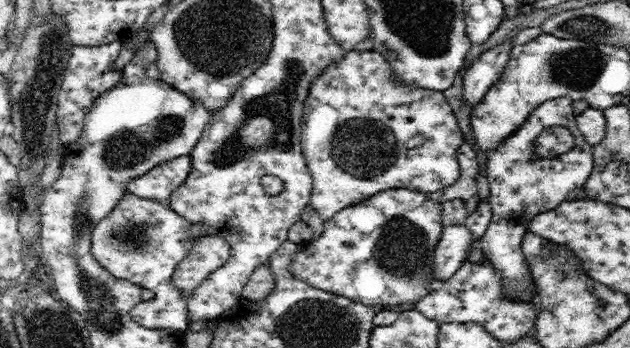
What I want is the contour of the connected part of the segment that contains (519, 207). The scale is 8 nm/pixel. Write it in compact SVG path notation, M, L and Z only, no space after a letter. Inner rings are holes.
M568 96L541 103L528 118L528 122L516 131L514 138L508 137L488 155L486 172L490 195L487 202L493 216L480 239L485 259L492 262L496 272L502 276L502 294L516 302L532 300L528 297L532 293L536 295L535 283L521 250L528 222L538 214L558 207L568 197L568 191L584 186L594 167L593 147L578 130L577 115L574 114L572 100ZM552 125L568 128L574 137L574 146L564 155L552 159L538 159L533 156L535 139L546 127Z

